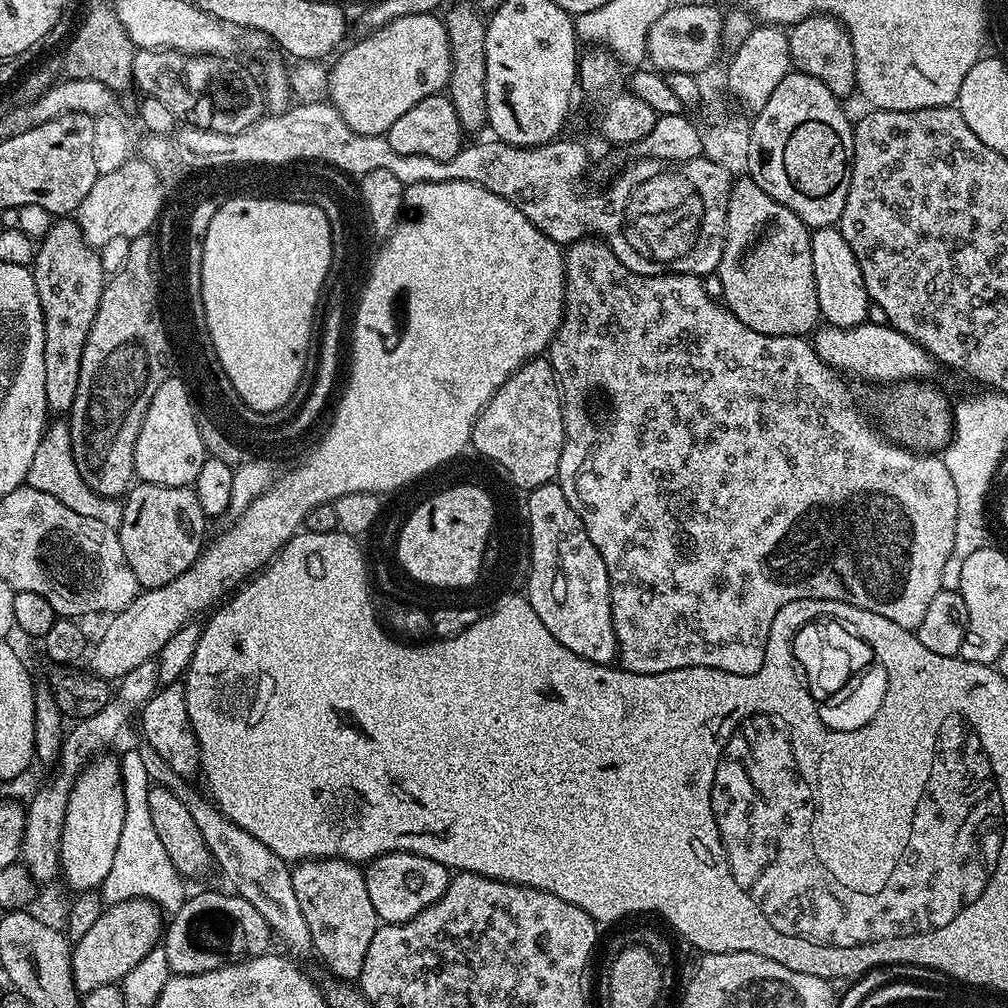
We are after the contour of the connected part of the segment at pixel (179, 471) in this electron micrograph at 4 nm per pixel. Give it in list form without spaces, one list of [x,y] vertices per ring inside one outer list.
[[[169,375],[162,386],[158,386],[158,394],[154,394],[138,434],[134,448],[136,476],[145,484],[187,488],[195,485],[205,458],[206,451],[196,421],[196,411],[192,409],[188,385],[179,375]]]

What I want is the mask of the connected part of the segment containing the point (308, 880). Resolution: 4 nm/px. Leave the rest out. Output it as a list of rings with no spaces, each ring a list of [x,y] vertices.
[[[335,858],[301,860],[291,869],[294,893],[298,896],[306,925],[313,935],[315,955],[324,959],[324,964],[340,982],[359,981],[362,962],[366,962],[366,950],[378,927],[374,902],[366,891],[364,872],[353,861]]]

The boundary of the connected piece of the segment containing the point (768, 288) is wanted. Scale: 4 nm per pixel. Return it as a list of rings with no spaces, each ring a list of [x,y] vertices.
[[[751,178],[743,179],[737,179],[733,183],[732,189],[730,190],[730,198],[728,199],[728,209],[726,210],[724,249],[722,250],[722,258],[720,259],[720,267],[718,269],[720,292],[724,295],[722,297],[723,303],[726,305],[728,311],[732,312],[738,318],[738,322],[742,322],[750,330],[758,330],[758,334],[766,334],[767,336],[807,337],[822,320],[820,307],[818,306],[818,290],[814,286],[814,258],[810,258],[810,242],[812,241],[810,229],[789,208],[782,206],[778,202],[774,202],[774,198],[770,198],[770,194],[766,194],[766,190],[762,190],[762,186],[755,184]]]

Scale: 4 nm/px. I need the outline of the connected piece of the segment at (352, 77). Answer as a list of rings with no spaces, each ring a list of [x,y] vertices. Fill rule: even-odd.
[[[431,12],[392,20],[385,28],[371,31],[365,40],[350,44],[335,57],[336,65],[331,65],[330,102],[358,134],[387,134],[410,106],[418,106],[427,96],[441,95],[452,77],[448,31],[443,19]]]

